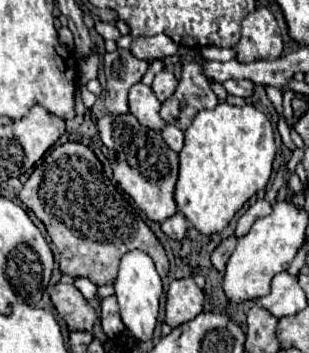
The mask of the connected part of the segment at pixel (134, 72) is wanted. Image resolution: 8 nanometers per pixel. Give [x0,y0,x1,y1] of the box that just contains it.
[103,49,149,115]

